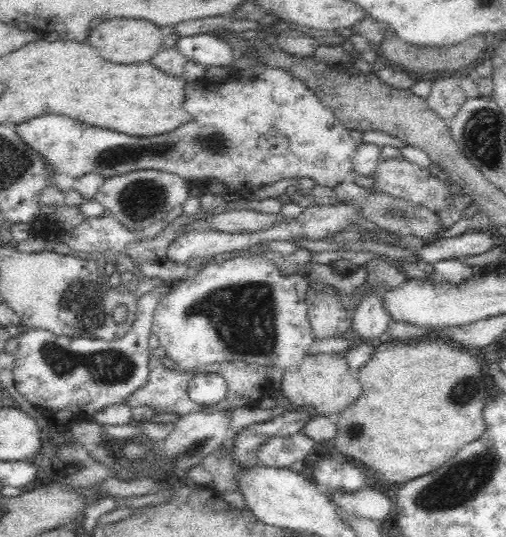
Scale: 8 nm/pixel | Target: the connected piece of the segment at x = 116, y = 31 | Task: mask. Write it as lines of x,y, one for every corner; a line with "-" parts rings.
114,18
104,20
90,32
90,44
98,50
102,58
116,64
148,63
163,48
162,41
167,31
156,24
136,18

